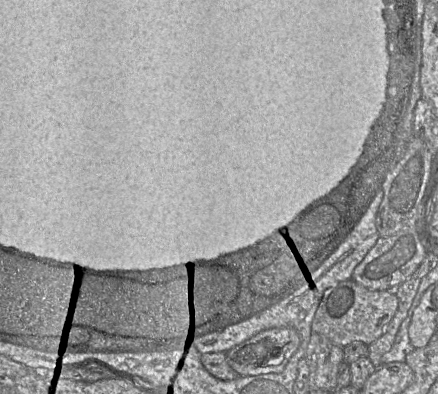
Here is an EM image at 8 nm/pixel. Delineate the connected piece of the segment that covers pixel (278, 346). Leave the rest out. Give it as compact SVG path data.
M271 328L235 346L226 355L239 377L281 373L300 343L300 336L294 328Z

